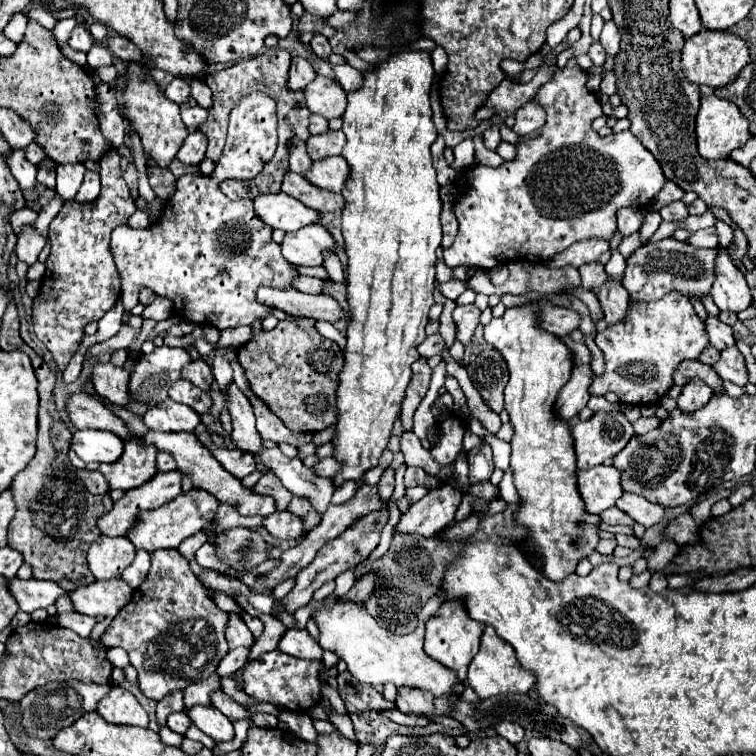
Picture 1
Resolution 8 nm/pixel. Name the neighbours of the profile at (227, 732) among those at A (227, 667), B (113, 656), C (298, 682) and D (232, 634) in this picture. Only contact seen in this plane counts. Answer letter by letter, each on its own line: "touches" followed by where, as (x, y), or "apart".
A: apart
B: apart
C: apart
D: apart

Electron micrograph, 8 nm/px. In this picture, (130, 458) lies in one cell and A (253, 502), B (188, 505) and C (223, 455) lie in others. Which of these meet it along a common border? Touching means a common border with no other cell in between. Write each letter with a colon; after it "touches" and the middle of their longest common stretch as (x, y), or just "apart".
A: touches (150, 444)
B: apart
C: apart

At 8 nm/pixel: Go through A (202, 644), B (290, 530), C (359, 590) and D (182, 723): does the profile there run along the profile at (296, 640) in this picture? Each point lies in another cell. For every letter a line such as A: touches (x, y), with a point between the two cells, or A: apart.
A: apart
B: apart
C: apart
D: apart

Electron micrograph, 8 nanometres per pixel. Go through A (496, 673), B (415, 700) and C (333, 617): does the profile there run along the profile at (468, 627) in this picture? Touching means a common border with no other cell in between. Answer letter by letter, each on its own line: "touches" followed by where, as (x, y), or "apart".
A: touches (476, 653)
B: apart
C: touches (432, 658)

